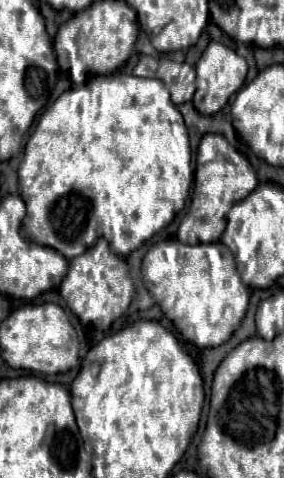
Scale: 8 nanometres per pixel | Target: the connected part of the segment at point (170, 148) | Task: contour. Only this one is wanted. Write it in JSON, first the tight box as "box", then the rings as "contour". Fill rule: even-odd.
{"box":[18,72,194,258],"contour":[[[121,72],[93,76],[84,84],[66,90],[40,116],[24,148],[18,176],[20,196],[26,205],[22,237],[54,248],[66,258],[76,258],[102,236],[108,240],[112,252],[128,256],[168,226],[184,208],[194,182],[188,130],[182,114],[170,100],[168,88],[160,80]]]}

